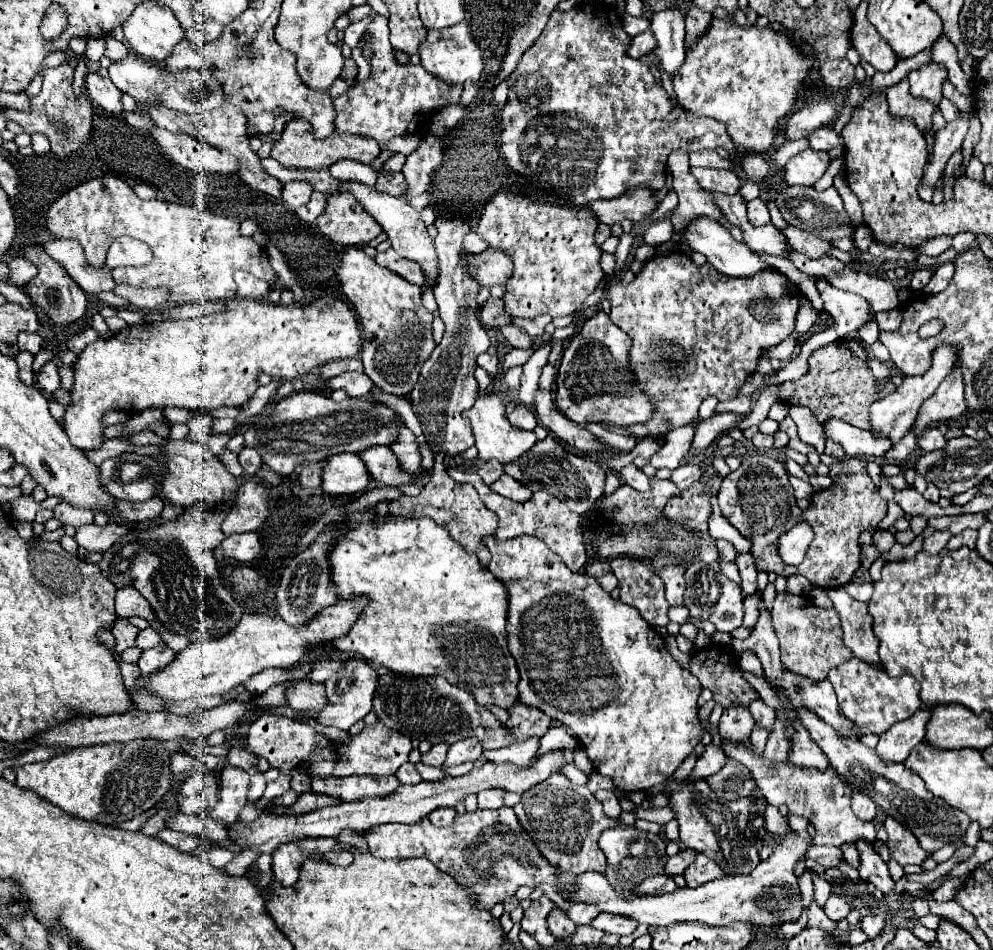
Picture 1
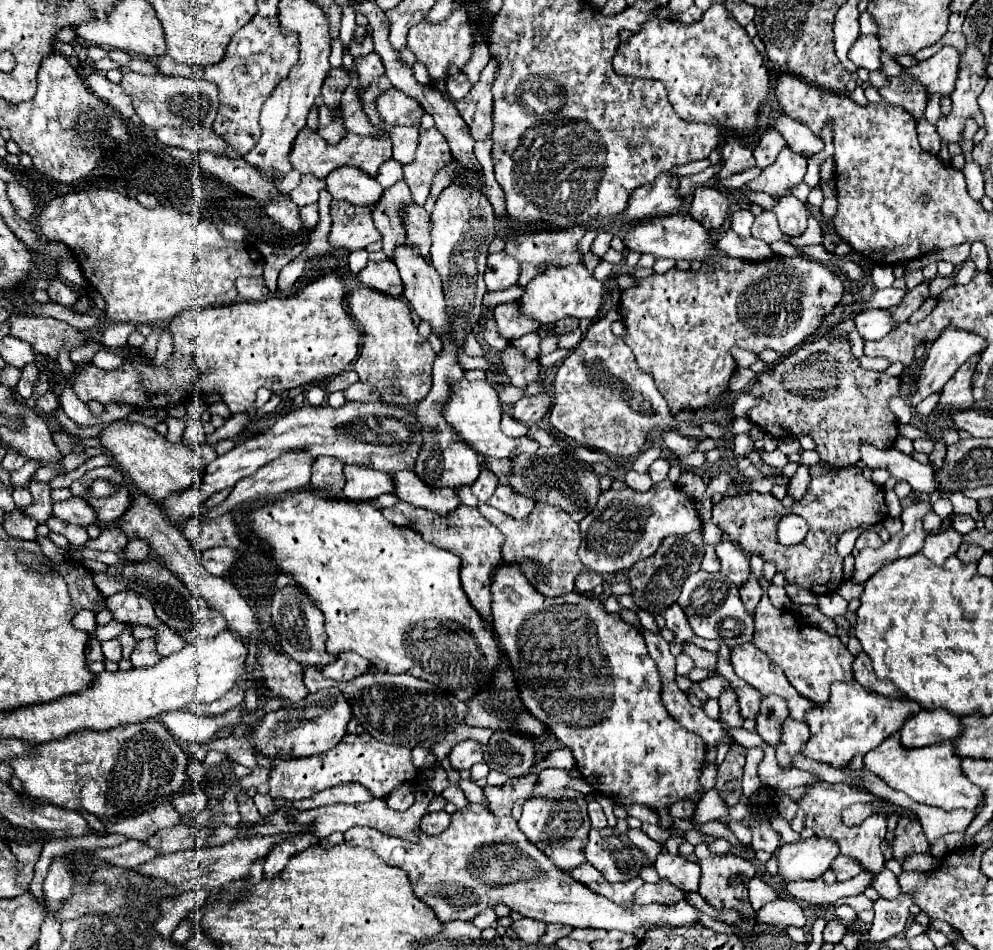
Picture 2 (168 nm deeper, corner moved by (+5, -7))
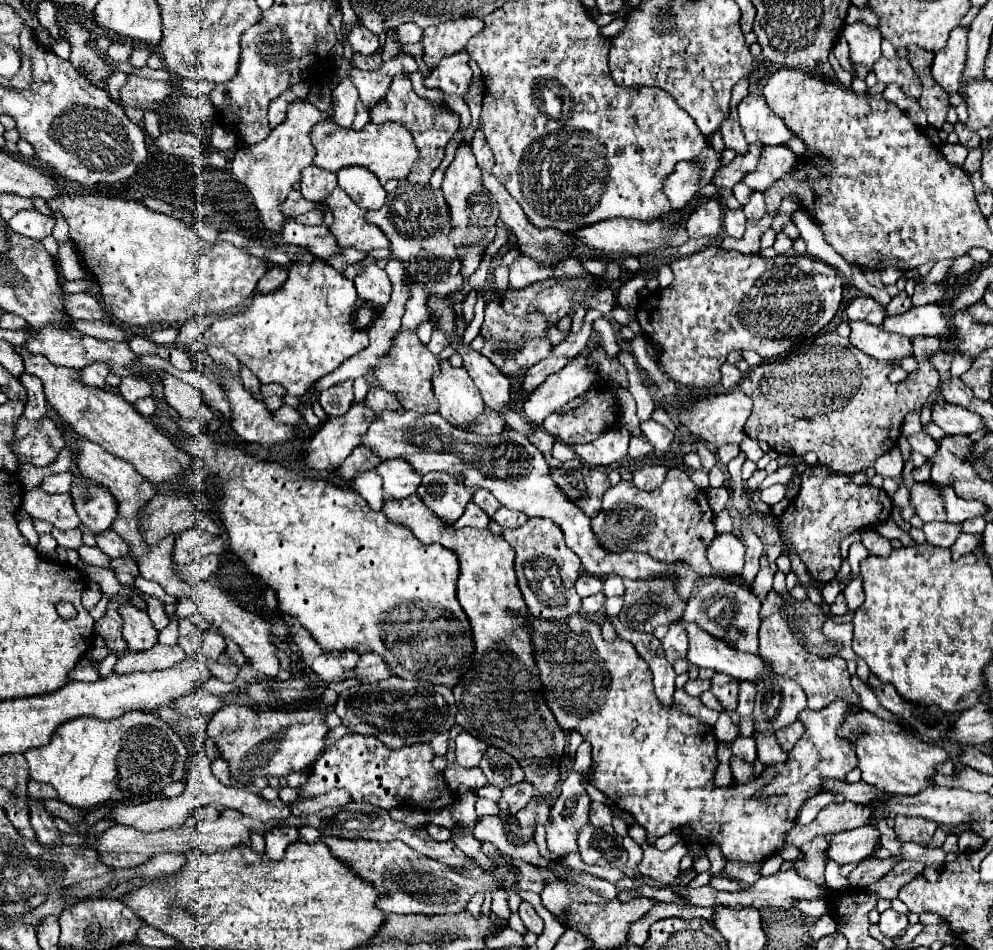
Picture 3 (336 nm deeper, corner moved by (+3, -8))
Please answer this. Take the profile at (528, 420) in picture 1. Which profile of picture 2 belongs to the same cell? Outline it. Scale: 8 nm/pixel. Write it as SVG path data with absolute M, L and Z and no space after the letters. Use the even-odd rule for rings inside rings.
M540 392L538 396L526 396L514 406L514 418L522 424L532 426L546 416L550 406L552 406L552 396L548 392Z

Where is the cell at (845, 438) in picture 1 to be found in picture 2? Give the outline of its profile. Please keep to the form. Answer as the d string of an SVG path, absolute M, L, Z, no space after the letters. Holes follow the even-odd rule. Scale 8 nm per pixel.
M866 444L860 454L862 454L862 462L868 468L872 470L886 468L896 480L908 482L914 492L922 492L922 494L942 492L942 486L936 480L936 472L930 464L920 464L914 458L898 452L896 448L878 450Z

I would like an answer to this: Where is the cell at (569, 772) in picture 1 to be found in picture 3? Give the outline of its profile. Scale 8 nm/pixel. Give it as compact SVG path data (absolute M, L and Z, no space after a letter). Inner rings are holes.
M522 781L518 785L508 785L502 789L502 793L504 793L504 799L510 807L510 815L516 815L536 795L534 787L528 781Z

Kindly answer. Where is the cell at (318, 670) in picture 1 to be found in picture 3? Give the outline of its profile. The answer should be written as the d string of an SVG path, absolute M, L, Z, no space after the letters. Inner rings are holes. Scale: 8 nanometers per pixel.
M362 653L358 659L358 665L354 667L354 675L362 683L376 683L380 679L390 677L392 673L382 657L378 657L374 653Z

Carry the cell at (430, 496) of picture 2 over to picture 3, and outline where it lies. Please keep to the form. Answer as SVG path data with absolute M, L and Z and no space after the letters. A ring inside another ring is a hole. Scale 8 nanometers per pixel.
M470 501L470 505L466 505L462 517L458 521L454 521L454 529L462 529L462 527L478 527L478 529L484 529L488 527L488 517L486 513L482 513L482 509L478 509L478 505L474 505L474 501Z

